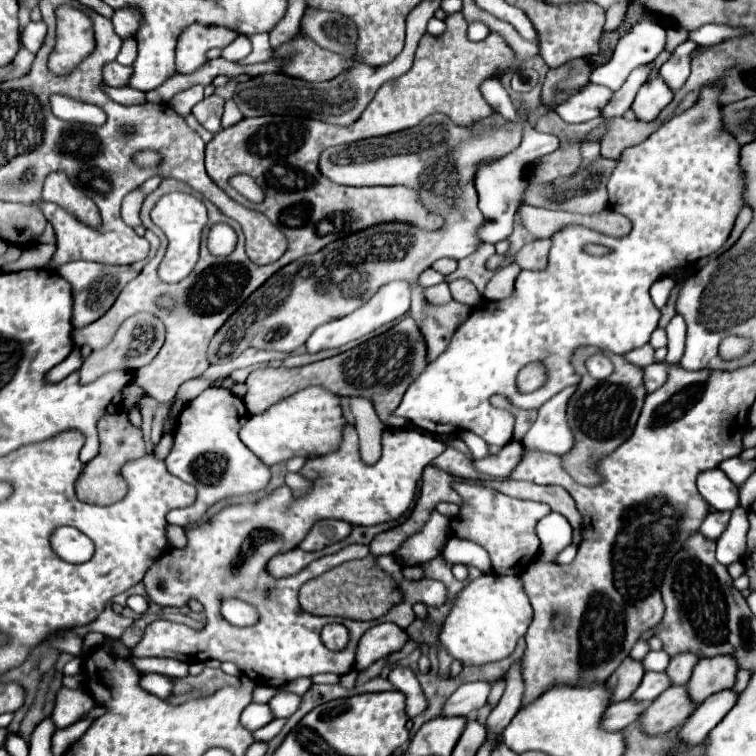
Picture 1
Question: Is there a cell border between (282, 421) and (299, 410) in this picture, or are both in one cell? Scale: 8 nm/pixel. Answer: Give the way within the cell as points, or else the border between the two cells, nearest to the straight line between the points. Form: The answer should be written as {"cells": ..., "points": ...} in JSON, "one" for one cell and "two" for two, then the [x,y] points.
{"cells":"one","points":[[290,416]]}

